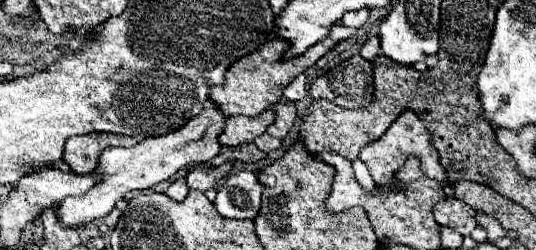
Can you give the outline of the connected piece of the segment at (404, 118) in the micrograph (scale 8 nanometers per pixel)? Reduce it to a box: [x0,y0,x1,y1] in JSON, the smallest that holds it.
[360,111,448,189]

